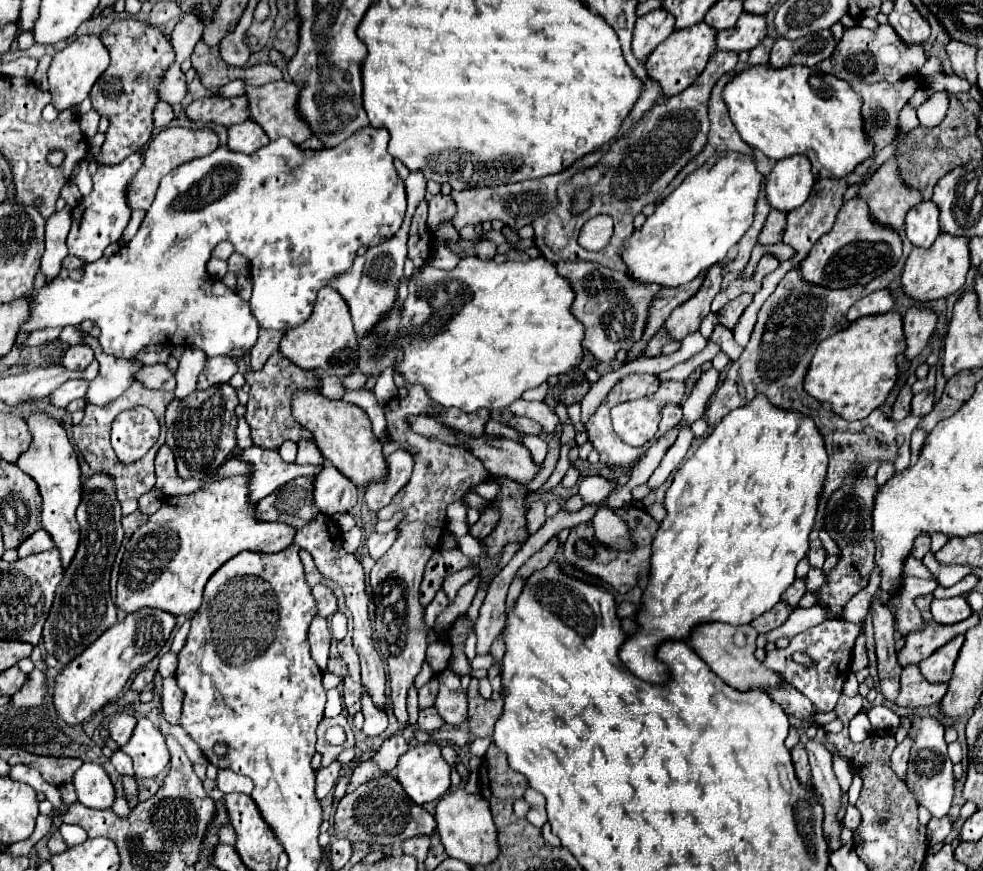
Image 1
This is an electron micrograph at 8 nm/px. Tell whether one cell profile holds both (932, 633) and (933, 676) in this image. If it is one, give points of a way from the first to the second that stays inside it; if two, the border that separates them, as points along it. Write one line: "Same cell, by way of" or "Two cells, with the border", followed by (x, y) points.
Two cells, with the border (918, 664), (928, 658), (928, 656), (931, 656), (938, 648), (950, 642), (952, 638), (965, 635)

